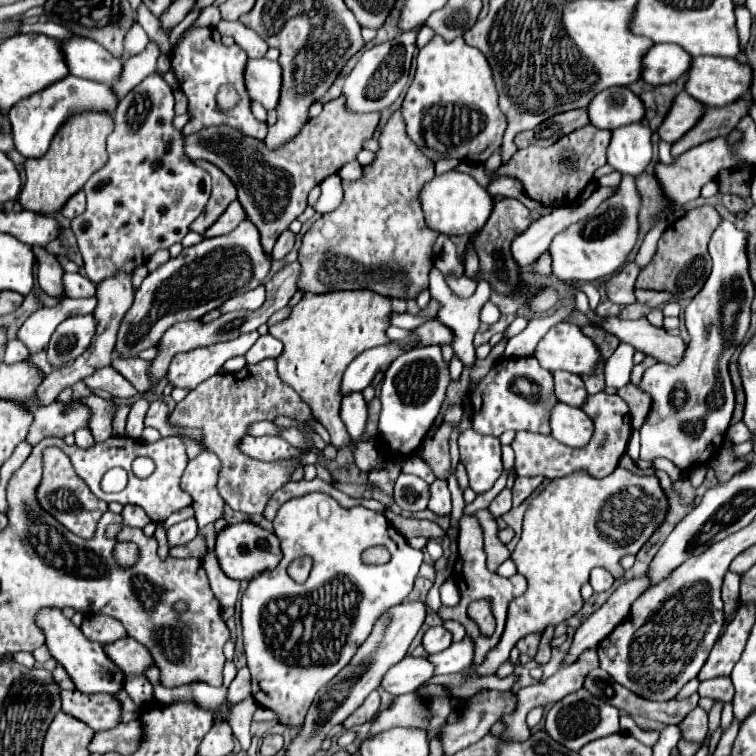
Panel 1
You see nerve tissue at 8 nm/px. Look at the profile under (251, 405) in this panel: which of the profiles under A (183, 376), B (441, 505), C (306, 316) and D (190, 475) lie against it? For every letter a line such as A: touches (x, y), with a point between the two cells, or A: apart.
A: touches (203, 380)
B: apart
C: touches (293, 389)
D: touches (219, 471)

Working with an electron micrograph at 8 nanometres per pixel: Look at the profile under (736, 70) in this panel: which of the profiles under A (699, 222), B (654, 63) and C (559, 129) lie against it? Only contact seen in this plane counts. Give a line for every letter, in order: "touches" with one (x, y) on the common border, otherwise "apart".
A: apart
B: touches (689, 66)
C: apart

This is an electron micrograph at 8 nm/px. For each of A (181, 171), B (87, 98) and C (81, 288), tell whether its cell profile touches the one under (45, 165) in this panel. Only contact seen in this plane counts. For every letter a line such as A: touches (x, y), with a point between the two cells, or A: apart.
A: touches (106, 152)
B: touches (65, 122)
C: apart

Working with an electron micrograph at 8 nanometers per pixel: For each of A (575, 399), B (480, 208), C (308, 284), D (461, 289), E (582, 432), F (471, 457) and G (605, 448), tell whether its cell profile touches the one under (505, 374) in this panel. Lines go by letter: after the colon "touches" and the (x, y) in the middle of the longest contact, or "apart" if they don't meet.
A: touches (553, 387)
B: apart
C: apart
D: apart
E: touches (548, 418)
F: touches (483, 434)
G: touches (533, 432)

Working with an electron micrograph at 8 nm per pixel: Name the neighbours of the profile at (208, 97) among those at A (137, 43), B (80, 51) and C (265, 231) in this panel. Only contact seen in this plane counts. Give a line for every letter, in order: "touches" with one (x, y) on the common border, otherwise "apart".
A: apart
B: apart
C: touches (227, 125)

